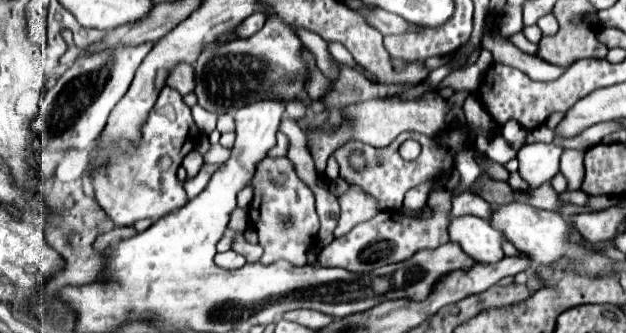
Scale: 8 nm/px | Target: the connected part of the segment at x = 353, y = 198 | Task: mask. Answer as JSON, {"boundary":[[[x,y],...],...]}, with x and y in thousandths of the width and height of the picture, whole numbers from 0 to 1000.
{"boundary":[[[561,553],[558,571],[542,589],[542,613],[545,613],[545,655],[535,685],[535,715],[554,703],[567,673],[593,661],[605,637],[602,601],[567,553]]]}

